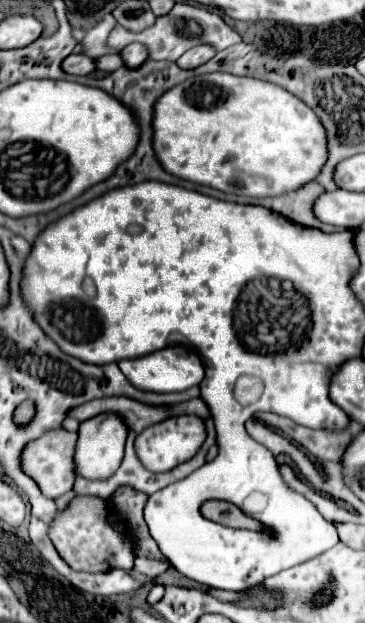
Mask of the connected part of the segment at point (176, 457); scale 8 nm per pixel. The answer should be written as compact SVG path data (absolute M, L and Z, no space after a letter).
M177 416L167 418L163 422L157 422L149 428L145 428L135 438L135 452L141 464L151 472L169 472L177 464L183 464L195 456L195 452L203 446L203 440L207 438L205 422L199 416Z

